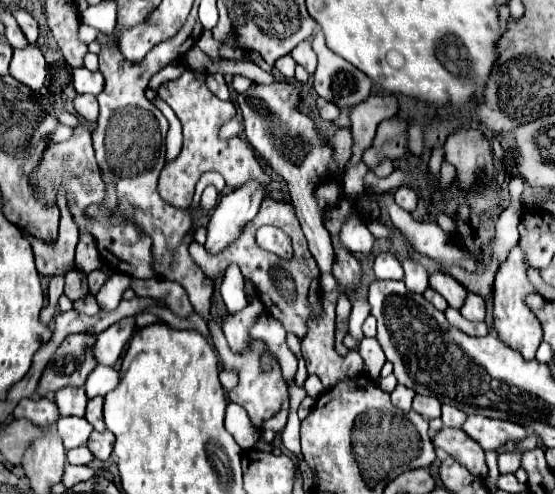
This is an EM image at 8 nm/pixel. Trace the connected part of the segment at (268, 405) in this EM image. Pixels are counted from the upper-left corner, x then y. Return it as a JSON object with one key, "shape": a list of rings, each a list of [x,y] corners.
{"shape":[[[209,321],[209,331],[211,331],[213,345],[215,345],[215,349],[217,349],[219,357],[221,357],[223,368],[239,372],[239,385],[237,385],[237,389],[227,393],[229,401],[239,403],[249,413],[253,425],[259,431],[265,431],[265,429],[283,431],[283,427],[287,423],[287,413],[289,413],[289,393],[287,393],[285,379],[281,377],[281,367],[277,367],[277,371],[269,371],[269,373],[263,373],[259,369],[259,357],[262,357],[263,353],[267,350],[265,342],[260,339],[251,338],[249,340],[249,349],[244,354],[233,355],[229,351],[229,345],[225,343],[225,335],[223,335],[221,327]]]}

